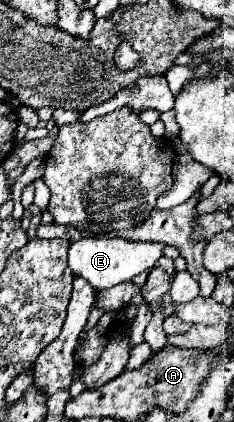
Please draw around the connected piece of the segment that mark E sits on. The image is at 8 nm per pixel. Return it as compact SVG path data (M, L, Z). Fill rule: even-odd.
M81 238L69 246L69 268L75 276L87 280L97 292L111 288L121 282L129 282L133 276L151 270L153 264L163 256L167 244L159 242L129 242L123 238Z

